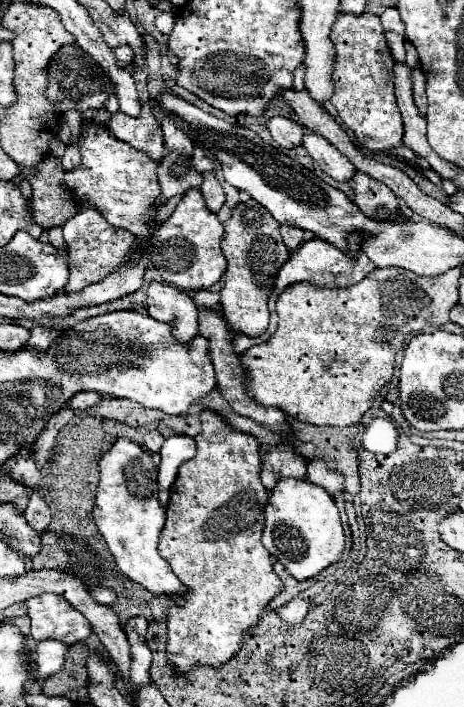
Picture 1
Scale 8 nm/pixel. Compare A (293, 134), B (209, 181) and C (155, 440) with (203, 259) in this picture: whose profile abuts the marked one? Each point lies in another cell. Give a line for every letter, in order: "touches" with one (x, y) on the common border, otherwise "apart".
A: apart
B: touches (205, 202)
C: apart

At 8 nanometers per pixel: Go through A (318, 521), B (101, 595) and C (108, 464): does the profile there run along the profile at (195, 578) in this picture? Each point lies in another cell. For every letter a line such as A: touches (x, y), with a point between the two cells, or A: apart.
A: touches (263, 526)
B: apart
C: touches (166, 560)

